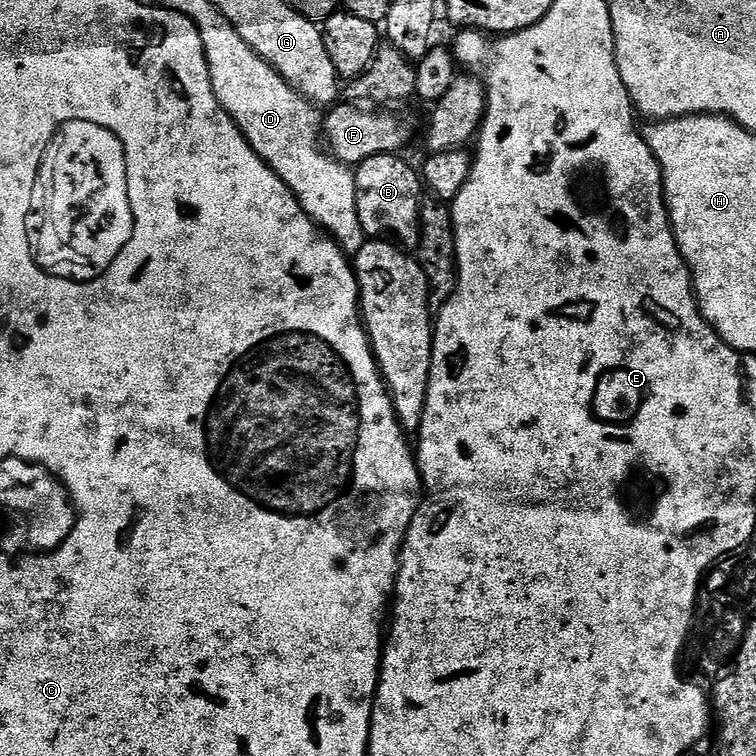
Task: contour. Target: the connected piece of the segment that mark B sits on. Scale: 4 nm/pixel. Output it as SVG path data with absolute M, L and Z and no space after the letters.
M383 152L374 154L366 158L362 163L355 165L356 173L356 213L358 222L362 226L365 237L368 238L387 238L392 242L399 242L401 245L415 245L420 235L420 205L422 203L422 176L416 172L403 160L403 155Z

